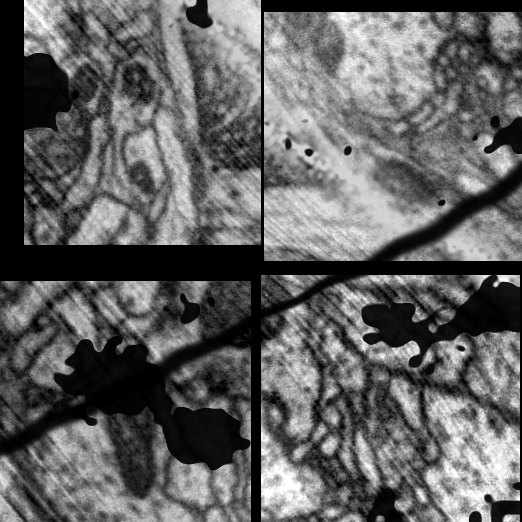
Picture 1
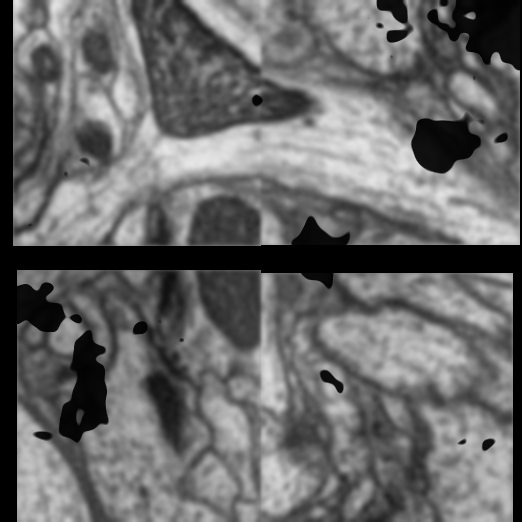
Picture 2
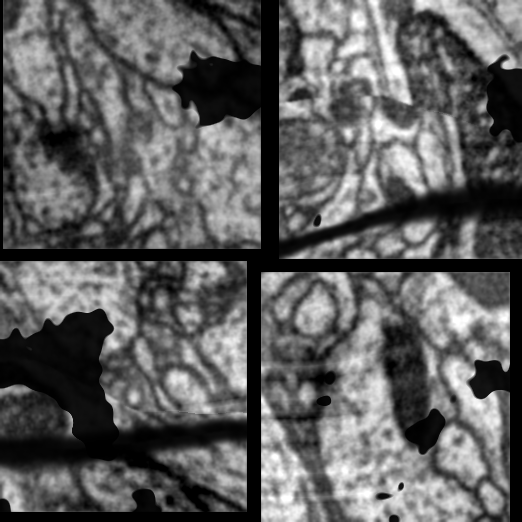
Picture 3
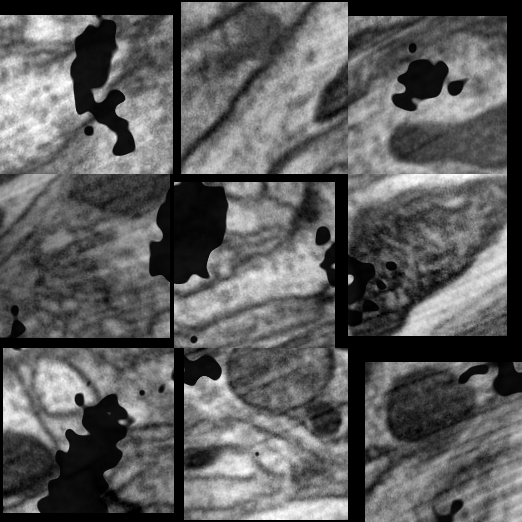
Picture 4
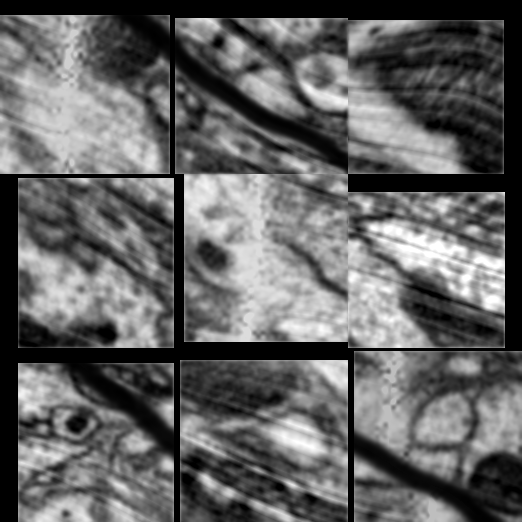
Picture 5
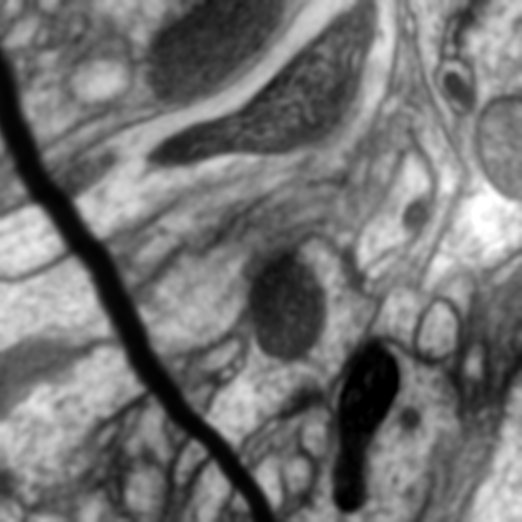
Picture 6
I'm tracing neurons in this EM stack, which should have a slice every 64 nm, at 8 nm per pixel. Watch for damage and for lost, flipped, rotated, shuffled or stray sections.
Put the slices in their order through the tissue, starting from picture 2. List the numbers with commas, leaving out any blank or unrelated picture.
2, 3, 1, 4, 6, 5

